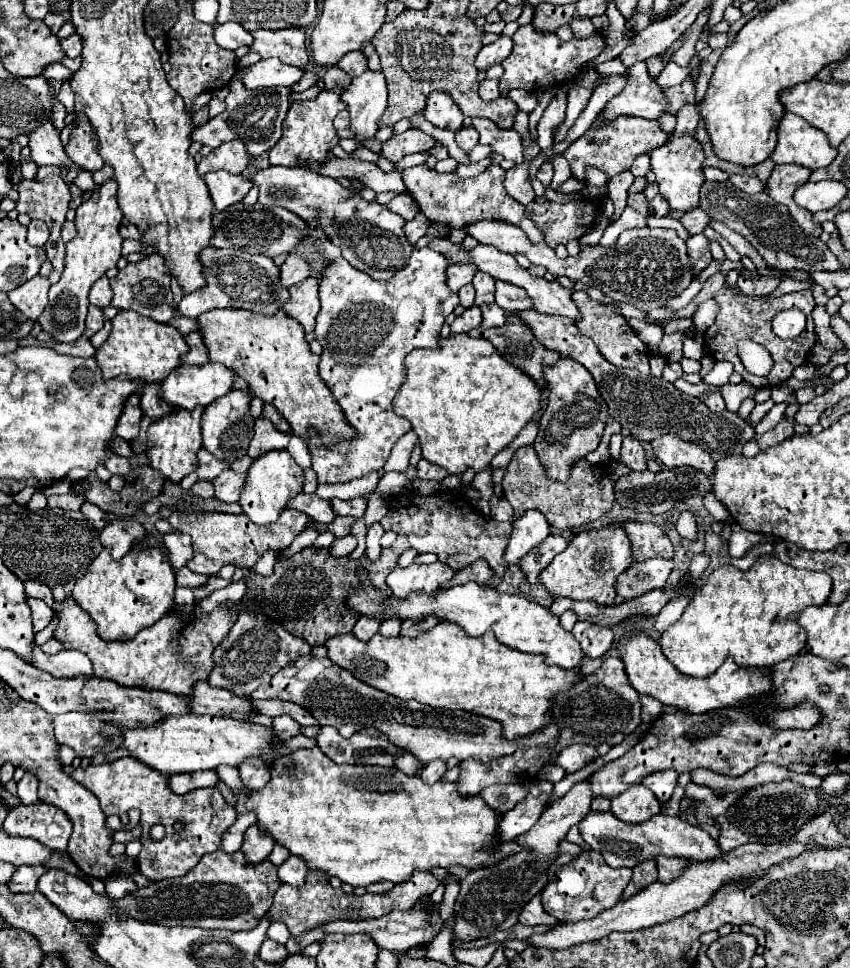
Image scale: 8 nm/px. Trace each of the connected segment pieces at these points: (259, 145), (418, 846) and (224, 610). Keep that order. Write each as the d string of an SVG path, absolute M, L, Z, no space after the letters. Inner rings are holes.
M235 76L229 82L229 94L227 94L227 110L215 118L211 118L207 124L197 126L191 132L191 142L201 142L211 148L217 148L229 140L241 138L247 144L247 152L251 156L259 156L269 152L281 138L281 128L285 114L289 110L289 88L261 88L261 90L249 90L241 82L239 76Z
M319 746L295 750L287 758L281 758L273 764L271 782L263 790L253 790L249 798L241 792L237 792L237 796L237 814L255 812L257 822L275 842L287 846L291 854L305 858L309 868L323 870L351 886L367 886L379 880L399 884L405 882L413 870L429 872L457 864L471 870L495 866L503 858L525 850L525 846L515 840L503 842L497 834L497 822L503 814L487 806L481 796L461 798L461 794L457 794L457 782L441 780L431 786L419 776L407 776L401 770L389 772L389 768L383 766L335 764L329 756L321 754ZM291 764L295 764L295 768L287 770Z
M67 596L59 606L55 604L53 610L59 608L59 628L55 638L59 638L65 648L79 650L89 656L93 662L93 670L97 678L109 678L123 686L137 686L147 690L165 690L173 694L191 694L191 688L197 680L207 680L213 668L213 648L227 636L229 628L235 622L233 602L225 602L223 606L215 608L209 616L203 616L195 610L189 616L179 616L175 612L165 614L161 622L149 626L149 630L141 630L129 642L105 642L97 630L95 622L77 606L77 602Z

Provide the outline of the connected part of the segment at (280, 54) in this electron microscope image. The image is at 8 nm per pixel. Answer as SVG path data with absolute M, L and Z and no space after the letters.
M303 28L255 30L253 38L255 42L251 44L251 52L257 52L263 60L275 56L281 62L297 68L305 68L309 60Z

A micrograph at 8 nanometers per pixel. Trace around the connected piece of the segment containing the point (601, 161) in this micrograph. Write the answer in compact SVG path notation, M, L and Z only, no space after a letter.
M621 116L615 120L601 120L597 118L591 128L577 138L575 142L569 144L569 148L563 152L571 166L571 178L585 182L585 172L587 166L595 166L601 172L607 174L607 178L617 176L623 170L629 170L637 154L647 154L667 142L669 134L661 130L657 120L647 120L647 118L637 118L637 116Z

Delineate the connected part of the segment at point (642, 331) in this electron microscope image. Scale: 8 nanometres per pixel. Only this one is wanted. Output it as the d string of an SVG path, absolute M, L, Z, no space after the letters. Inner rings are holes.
M629 320L629 324L635 328L635 332L637 332L637 336L651 348L651 350L655 350L661 342L661 336L663 336L663 330L657 326L657 324L647 324L647 322L641 322L641 320Z

